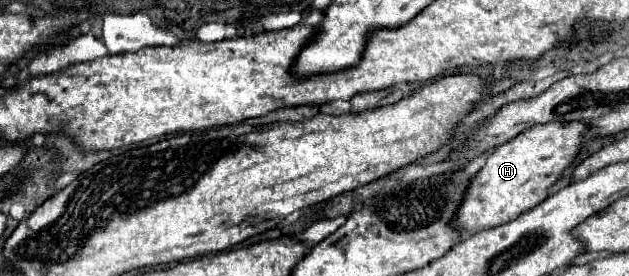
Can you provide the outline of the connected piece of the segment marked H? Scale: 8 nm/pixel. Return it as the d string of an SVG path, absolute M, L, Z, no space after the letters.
M579 121L573 123L545 123L527 129L513 141L497 147L487 163L471 179L461 205L455 211L451 225L467 235L509 223L521 213L539 205L551 185L555 185L563 171L573 163L587 127Z

